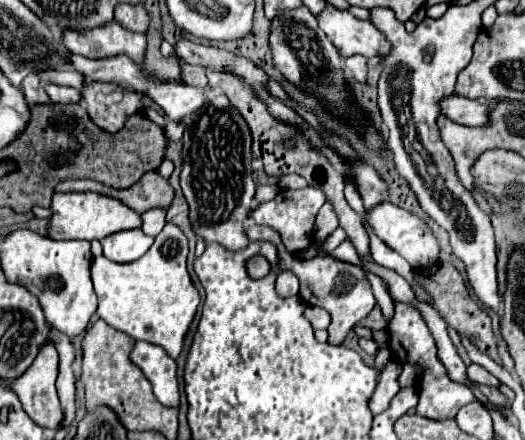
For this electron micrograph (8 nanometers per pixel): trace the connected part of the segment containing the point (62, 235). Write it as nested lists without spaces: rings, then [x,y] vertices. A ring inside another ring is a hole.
[[[56,192],[50,208],[54,216],[48,226],[48,236],[54,240],[102,240],[114,232],[142,226],[142,216],[138,212],[128,208],[124,202],[118,202],[116,198],[98,192],[82,192],[82,194]]]

